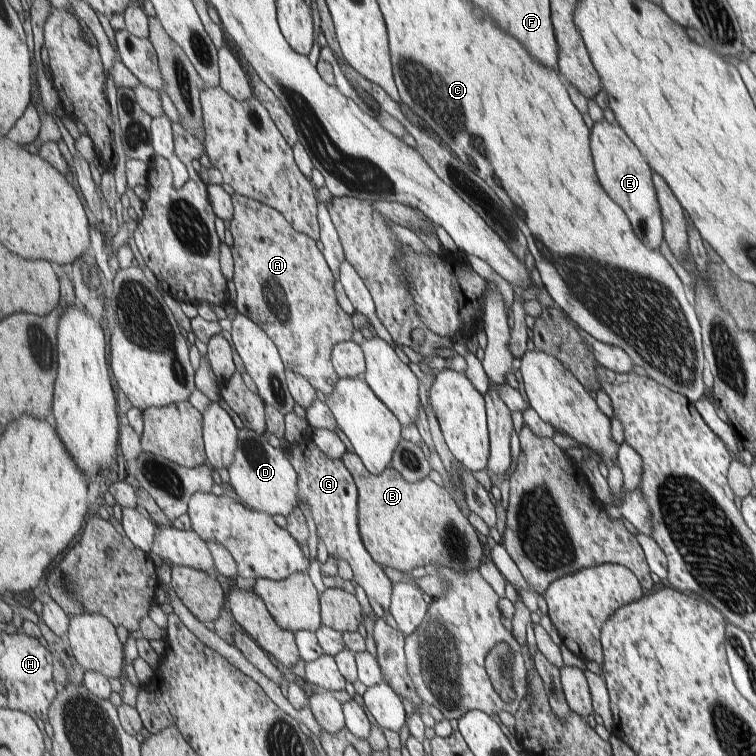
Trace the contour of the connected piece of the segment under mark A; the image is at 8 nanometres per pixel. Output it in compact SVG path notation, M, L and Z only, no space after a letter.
M237 193L232 194L232 200L234 218L230 222L230 230L234 238L232 254L237 293L235 306L238 313L251 318L271 336L286 369L305 376L319 392L331 396L340 380L333 366L333 348L339 342L353 340L356 326L352 316L339 306L335 292L337 280L325 260L324 252L319 250L316 240L311 236L297 232L279 210Z

